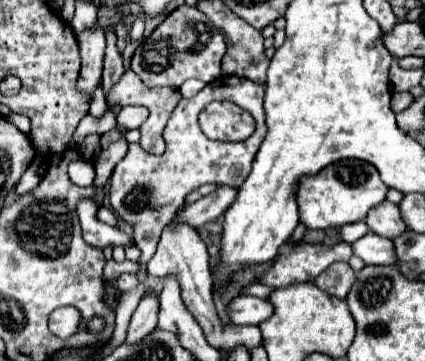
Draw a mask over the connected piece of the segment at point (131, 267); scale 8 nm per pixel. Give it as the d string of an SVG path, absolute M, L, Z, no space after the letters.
M114 260L107 261L103 270L103 280L108 281L108 283L116 281L117 278L125 273L137 273L139 270L139 265L137 262L132 262L130 260L125 260L124 262L118 263Z

